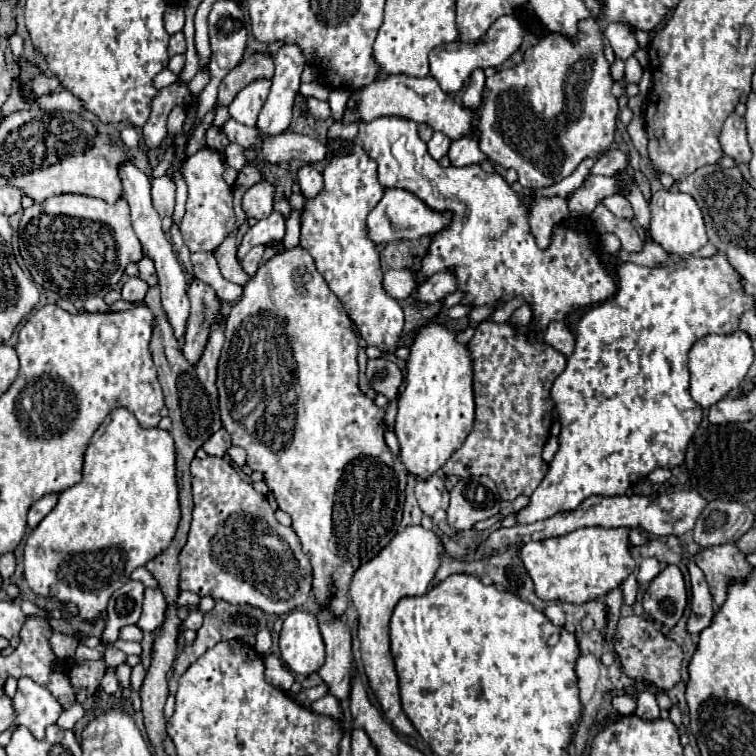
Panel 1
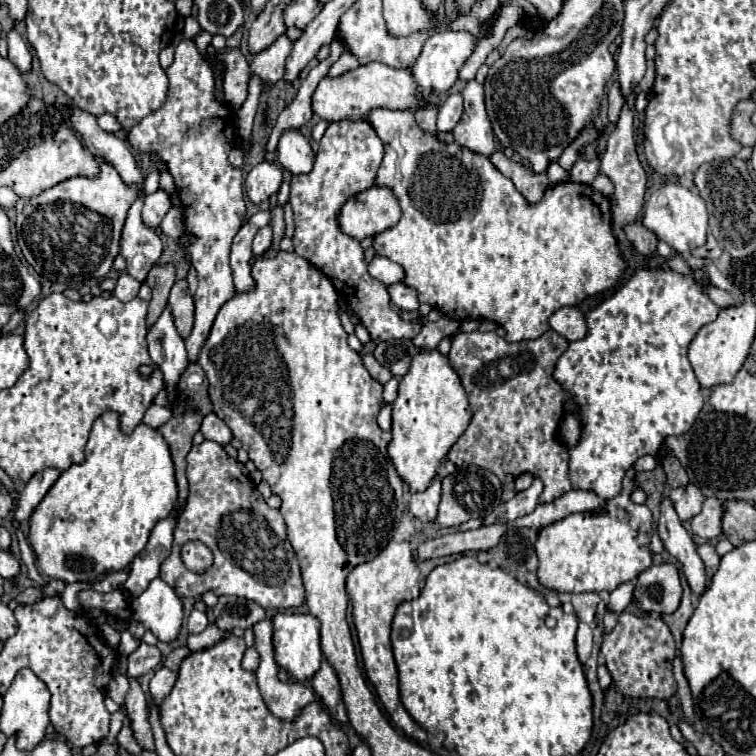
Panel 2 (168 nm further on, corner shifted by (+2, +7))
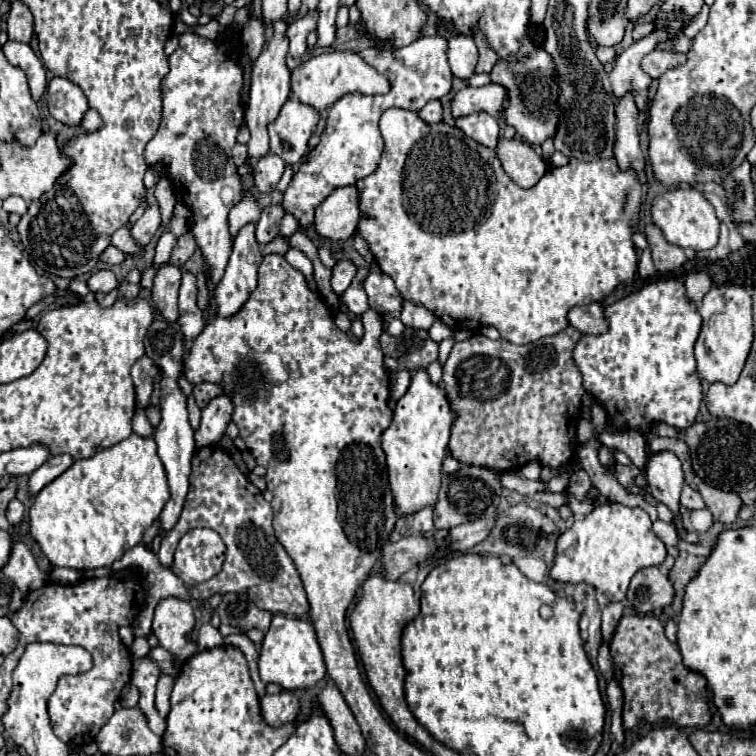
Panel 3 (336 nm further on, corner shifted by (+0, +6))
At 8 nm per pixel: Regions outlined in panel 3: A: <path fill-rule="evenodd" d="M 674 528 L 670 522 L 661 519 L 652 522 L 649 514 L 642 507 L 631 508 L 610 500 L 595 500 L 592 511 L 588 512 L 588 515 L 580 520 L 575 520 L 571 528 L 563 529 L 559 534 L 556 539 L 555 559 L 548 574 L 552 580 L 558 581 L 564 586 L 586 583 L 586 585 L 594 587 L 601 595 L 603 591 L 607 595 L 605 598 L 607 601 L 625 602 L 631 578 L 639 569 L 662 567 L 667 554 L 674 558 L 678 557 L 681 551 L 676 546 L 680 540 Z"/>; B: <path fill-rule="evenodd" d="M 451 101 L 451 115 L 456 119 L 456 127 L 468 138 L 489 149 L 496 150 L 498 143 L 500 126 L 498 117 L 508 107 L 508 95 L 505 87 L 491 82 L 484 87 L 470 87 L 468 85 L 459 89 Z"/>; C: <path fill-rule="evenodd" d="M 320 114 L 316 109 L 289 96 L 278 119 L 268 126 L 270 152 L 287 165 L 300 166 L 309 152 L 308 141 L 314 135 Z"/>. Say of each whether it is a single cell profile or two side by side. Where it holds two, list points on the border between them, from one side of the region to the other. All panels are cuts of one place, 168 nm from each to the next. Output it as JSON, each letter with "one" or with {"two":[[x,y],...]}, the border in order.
{"A":{"two":[[652,522],[650,528],[664,544],[667,553]]},"B":{"two":[[497,118],[484,110],[478,110],[456,119]]},"C":"one"}

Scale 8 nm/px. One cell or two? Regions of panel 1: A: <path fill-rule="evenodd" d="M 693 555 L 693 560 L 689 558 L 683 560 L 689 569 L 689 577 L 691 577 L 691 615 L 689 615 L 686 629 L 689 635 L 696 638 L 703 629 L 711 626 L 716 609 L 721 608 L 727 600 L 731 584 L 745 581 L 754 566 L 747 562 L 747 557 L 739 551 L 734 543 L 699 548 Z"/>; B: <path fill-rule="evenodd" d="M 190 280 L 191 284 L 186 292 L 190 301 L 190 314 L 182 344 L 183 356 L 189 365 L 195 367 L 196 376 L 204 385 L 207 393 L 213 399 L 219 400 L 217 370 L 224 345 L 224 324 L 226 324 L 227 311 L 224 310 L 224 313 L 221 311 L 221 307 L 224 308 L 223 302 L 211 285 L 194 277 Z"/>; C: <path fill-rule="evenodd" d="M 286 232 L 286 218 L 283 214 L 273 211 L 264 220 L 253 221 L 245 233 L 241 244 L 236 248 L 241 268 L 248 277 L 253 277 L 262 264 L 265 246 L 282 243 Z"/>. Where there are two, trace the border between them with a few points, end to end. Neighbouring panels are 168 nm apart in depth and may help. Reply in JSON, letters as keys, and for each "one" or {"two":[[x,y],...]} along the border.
{"A":{"two":[[693,559],[703,574],[715,609]]},"B":{"two":[[223,324],[216,323],[211,328],[196,366]]},"C":{"two":[[264,246],[262,244],[255,245],[242,260]]}}

